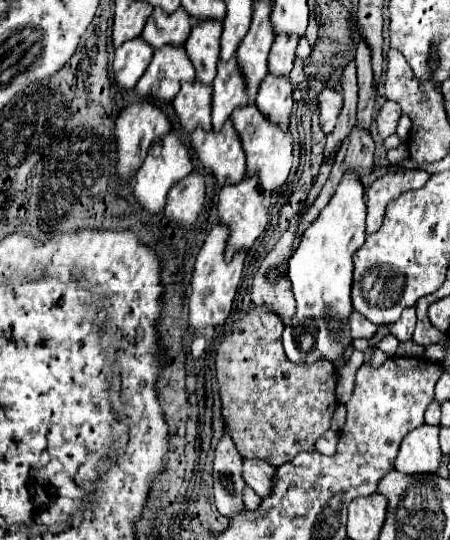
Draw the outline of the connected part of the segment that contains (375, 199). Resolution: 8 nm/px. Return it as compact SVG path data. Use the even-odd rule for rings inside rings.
M421 169L413 171L389 171L383 177L379 177L367 191L365 191L365 205L367 205L367 233L375 233L385 215L385 207L397 199L401 193L409 189L423 187L429 181L429 173Z

